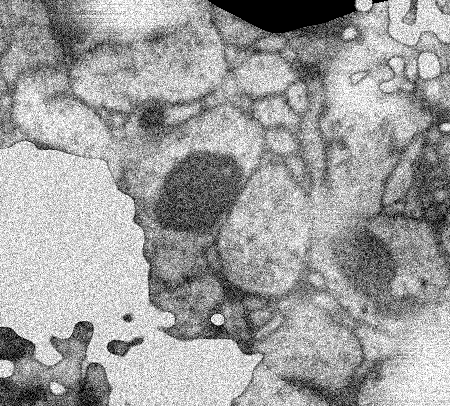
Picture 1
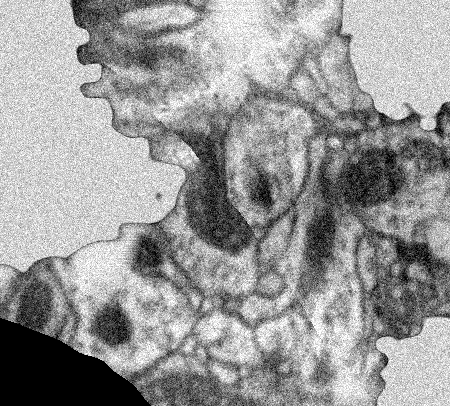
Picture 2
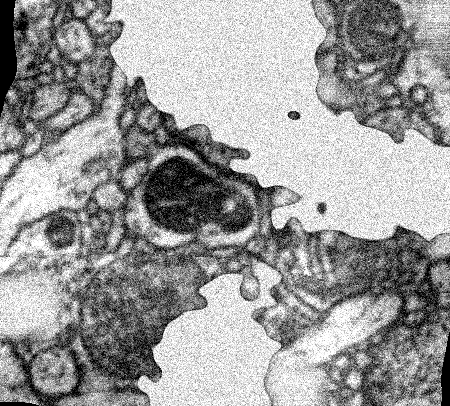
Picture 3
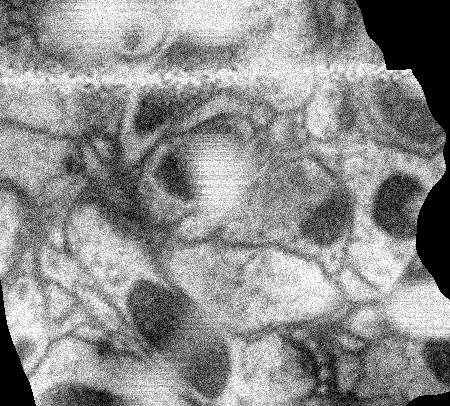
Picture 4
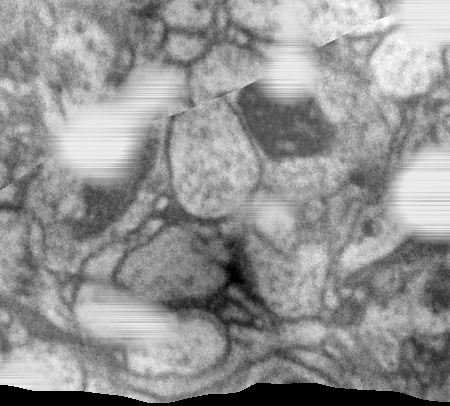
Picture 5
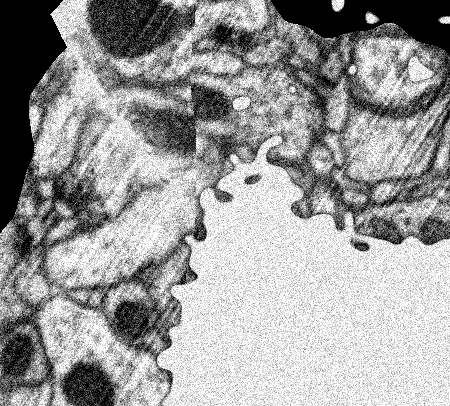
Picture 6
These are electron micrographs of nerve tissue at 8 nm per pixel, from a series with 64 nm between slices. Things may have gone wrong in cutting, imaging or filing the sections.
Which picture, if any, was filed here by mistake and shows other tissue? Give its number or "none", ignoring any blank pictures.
3

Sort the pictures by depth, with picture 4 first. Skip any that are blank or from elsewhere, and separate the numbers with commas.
4, 6, 2, 1, 5

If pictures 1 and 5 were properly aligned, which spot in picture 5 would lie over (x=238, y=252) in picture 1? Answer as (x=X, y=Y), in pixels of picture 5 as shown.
(x=240, y=177)

